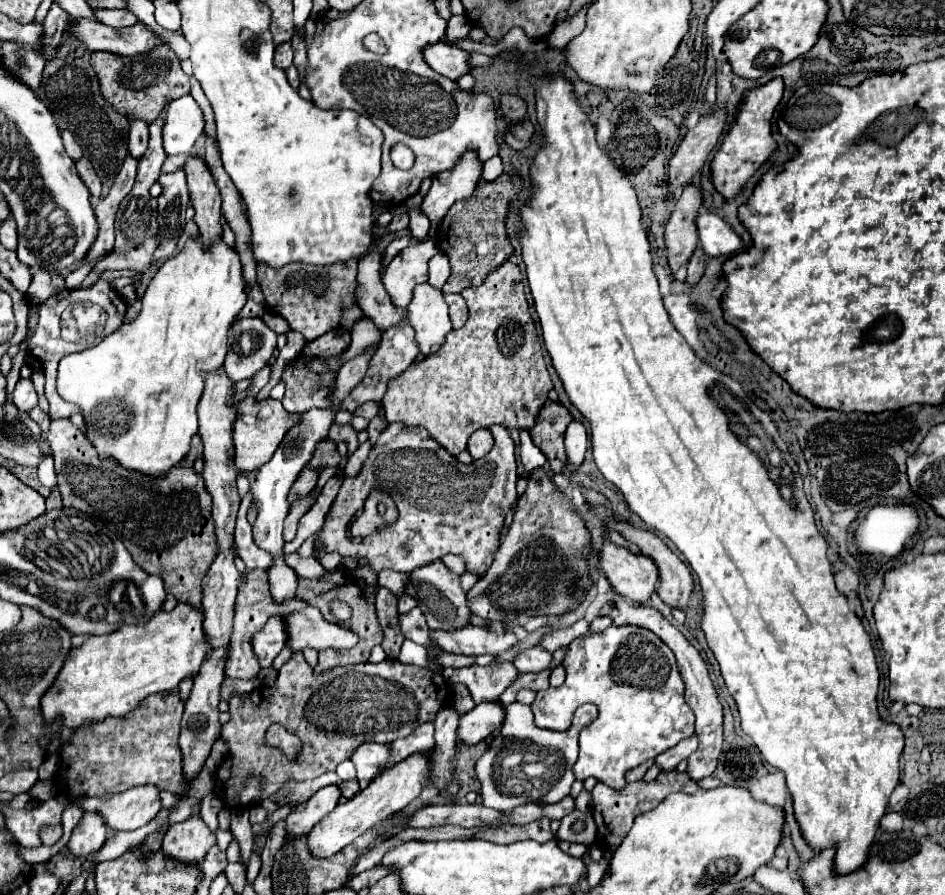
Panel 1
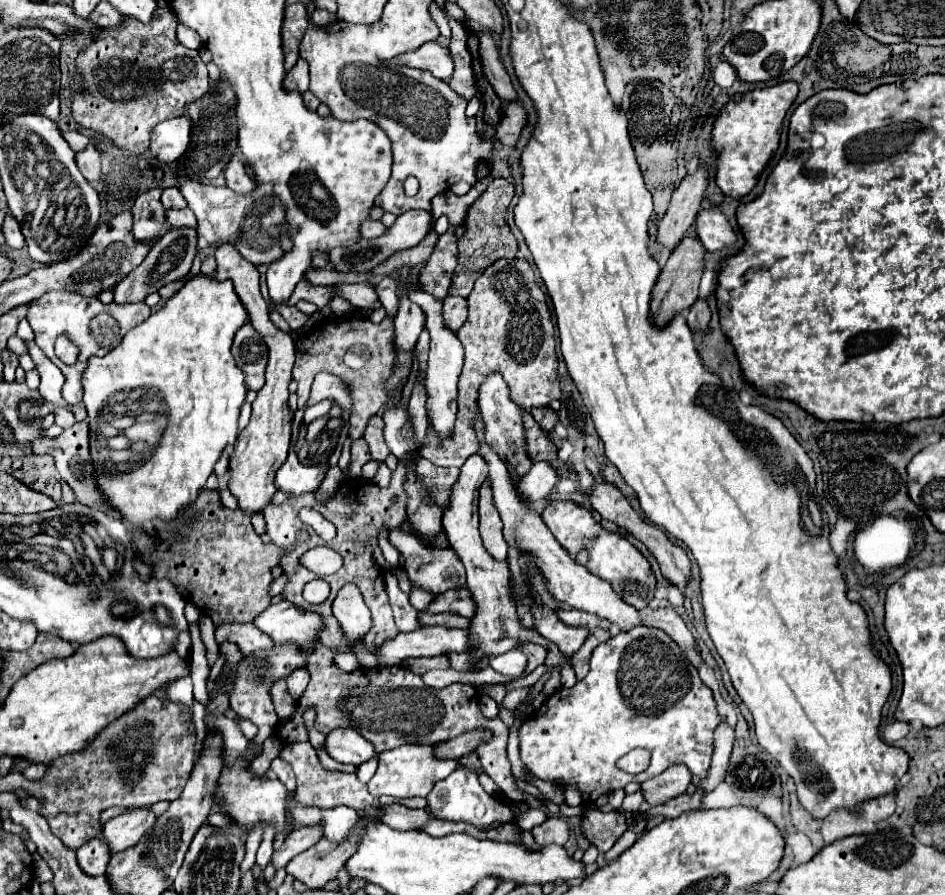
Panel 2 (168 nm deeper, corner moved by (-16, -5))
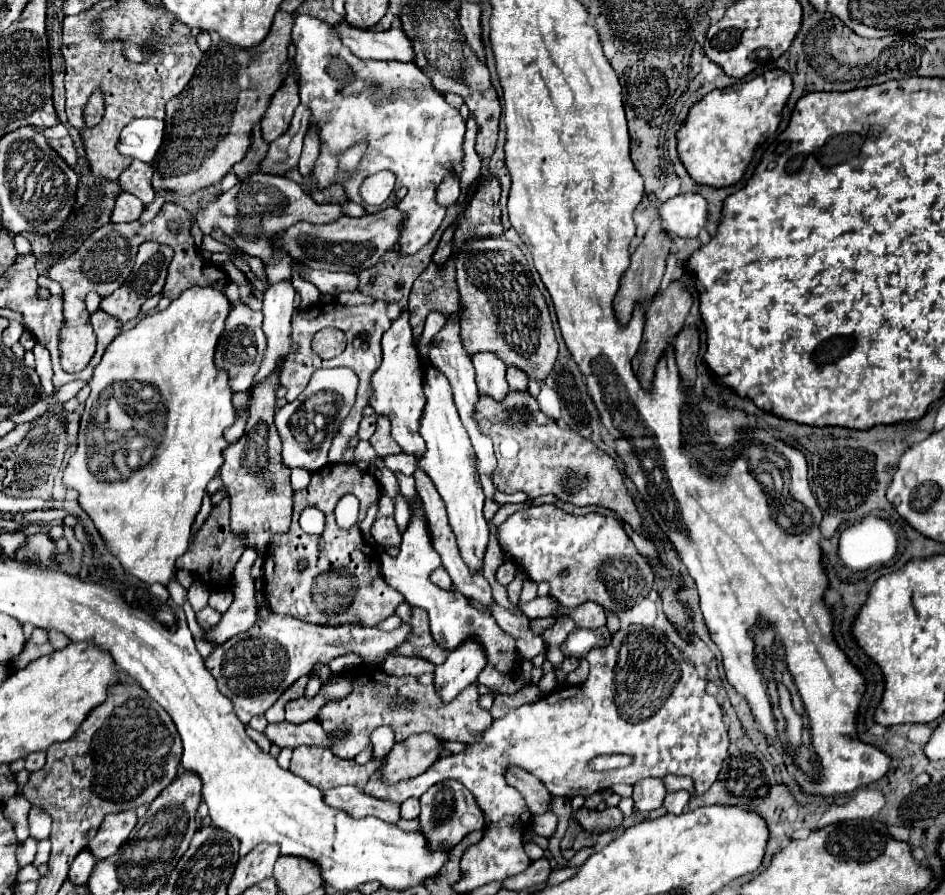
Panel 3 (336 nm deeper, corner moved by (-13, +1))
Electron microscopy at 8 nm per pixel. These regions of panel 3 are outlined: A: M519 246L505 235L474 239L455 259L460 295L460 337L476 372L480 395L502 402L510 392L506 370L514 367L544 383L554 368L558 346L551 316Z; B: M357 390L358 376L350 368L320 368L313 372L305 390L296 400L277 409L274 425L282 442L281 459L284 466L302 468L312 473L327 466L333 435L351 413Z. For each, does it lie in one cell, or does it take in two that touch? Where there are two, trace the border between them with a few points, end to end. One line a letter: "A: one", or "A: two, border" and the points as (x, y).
A: two, border (470, 357), (479, 350), (489, 350), (507, 367)
B: one

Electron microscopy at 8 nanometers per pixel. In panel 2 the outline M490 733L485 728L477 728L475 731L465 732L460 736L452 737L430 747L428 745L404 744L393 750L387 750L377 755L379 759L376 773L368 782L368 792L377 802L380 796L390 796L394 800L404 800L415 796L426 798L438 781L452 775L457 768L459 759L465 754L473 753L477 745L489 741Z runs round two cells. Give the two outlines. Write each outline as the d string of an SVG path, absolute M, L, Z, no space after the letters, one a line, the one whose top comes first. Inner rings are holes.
M477 728L475 731L465 732L460 736L452 737L433 745L433 757L437 760L456 760L465 754L473 753L477 745L489 741L490 733L485 728Z
M404 744L393 750L377 755L379 759L376 773L368 782L368 792L377 802L380 796L390 796L394 800L404 800L415 796L426 798L438 781L452 775L458 765L456 760L437 760L433 757L433 747L419 744Z

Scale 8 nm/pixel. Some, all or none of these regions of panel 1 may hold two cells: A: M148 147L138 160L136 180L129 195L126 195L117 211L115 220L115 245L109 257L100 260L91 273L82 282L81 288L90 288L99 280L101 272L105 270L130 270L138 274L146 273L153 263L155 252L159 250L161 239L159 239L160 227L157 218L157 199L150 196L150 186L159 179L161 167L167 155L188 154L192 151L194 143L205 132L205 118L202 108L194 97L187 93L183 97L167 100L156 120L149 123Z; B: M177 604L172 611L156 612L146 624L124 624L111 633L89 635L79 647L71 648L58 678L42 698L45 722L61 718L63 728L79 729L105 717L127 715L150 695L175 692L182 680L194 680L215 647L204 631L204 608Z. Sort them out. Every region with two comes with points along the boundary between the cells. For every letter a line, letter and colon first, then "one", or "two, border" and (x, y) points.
A: two, border (171, 100), (167, 106), (161, 135), (162, 145), (167, 154)
B: one

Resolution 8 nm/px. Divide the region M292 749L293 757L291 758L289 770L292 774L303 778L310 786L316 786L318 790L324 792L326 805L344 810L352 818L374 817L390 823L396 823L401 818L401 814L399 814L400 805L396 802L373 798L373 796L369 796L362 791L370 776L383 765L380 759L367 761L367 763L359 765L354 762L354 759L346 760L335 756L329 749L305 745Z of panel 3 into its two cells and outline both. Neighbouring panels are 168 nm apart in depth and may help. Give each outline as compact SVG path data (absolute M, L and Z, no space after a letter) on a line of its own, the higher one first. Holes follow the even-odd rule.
M302 745L292 749L293 757L291 758L291 765L289 767L291 773L303 778L310 786L316 786L321 792L344 785L355 786L358 790L363 790L370 776L374 774L375 770L380 769L381 765L383 765L380 759L367 761L367 763L359 765L354 762L354 759L346 760L345 758L335 756L329 749L315 746Z
M344 785L324 792L326 805L349 813L352 818L374 817L396 823L401 818L400 805L365 794L355 786Z

